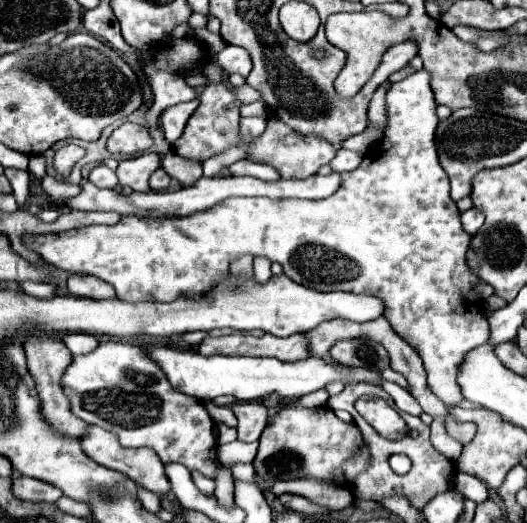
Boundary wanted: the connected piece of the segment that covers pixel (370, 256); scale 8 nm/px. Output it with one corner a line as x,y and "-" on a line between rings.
419,70
391,84
387,92
387,136
367,152
353,172
341,174
339,190
325,200
227,198
209,210
185,218
131,214
121,216
115,226
85,226
61,234
27,236
25,244
57,268
71,274
91,274
111,284
119,300
125,302
173,302
179,296
207,300
219,278
229,274
231,260
245,254
279,262
291,280
317,292
345,290
377,296
385,302
385,318
393,330
419,350
435,396
445,406
457,406
463,400
455,382
457,366
469,350
489,340
489,324
483,318
483,300
473,290
479,278
469,270
465,260
471,236
463,232
459,210
449,196
449,178
437,158
435,130
439,116
429,80
429,72

